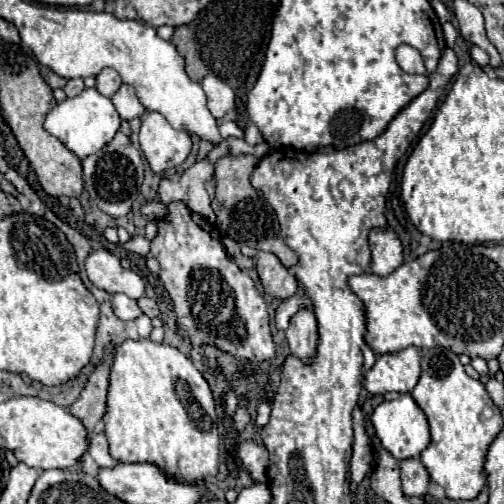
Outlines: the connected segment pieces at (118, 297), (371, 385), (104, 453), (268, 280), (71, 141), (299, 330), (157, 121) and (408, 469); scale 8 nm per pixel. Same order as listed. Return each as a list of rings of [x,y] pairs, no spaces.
[[[114,294],[114,296],[112,296],[112,308],[114,308],[114,314],[116,314],[118,318],[122,318],[124,322],[126,322],[126,320],[136,320],[138,316],[142,316],[136,300],[128,298],[126,294]]]
[[[410,346],[398,354],[378,356],[374,368],[366,372],[364,388],[370,394],[408,392],[420,378],[420,350]]]
[[[104,434],[92,436],[92,440],[90,440],[90,452],[88,452],[88,454],[94,458],[94,462],[96,462],[100,468],[114,468],[116,464],[120,464],[120,462],[116,462],[116,460],[110,456],[108,440],[106,440]]]
[[[256,252],[254,262],[256,262],[258,276],[262,280],[262,286],[272,298],[282,300],[282,298],[290,298],[296,294],[298,290],[296,278],[288,272],[288,268],[284,268],[284,264],[274,254]]]
[[[86,88],[82,94],[56,104],[56,108],[48,112],[44,128],[52,136],[56,136],[66,148],[70,148],[78,158],[84,158],[98,152],[114,138],[114,134],[120,130],[120,116],[110,98],[102,96],[96,88]]]
[[[310,310],[298,312],[292,320],[290,326],[286,328],[286,340],[290,346],[292,356],[300,358],[304,364],[312,364],[316,358],[316,348],[318,348],[318,324],[316,316]]]
[[[146,112],[140,128],[140,148],[154,174],[180,166],[192,150],[192,138],[184,130],[174,130],[158,112]]]
[[[408,458],[408,460],[402,460],[398,466],[400,466],[400,476],[402,476],[404,496],[420,496],[420,498],[426,496],[430,476],[426,468],[422,466],[422,462]]]

